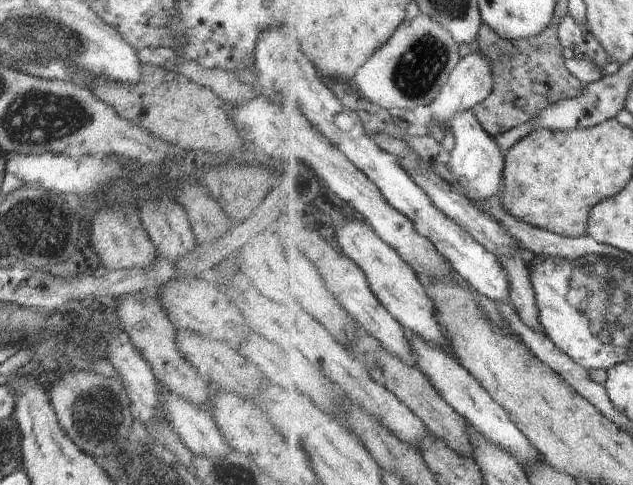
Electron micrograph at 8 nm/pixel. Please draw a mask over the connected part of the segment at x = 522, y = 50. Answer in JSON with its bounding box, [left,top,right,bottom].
[475,23,586,137]

